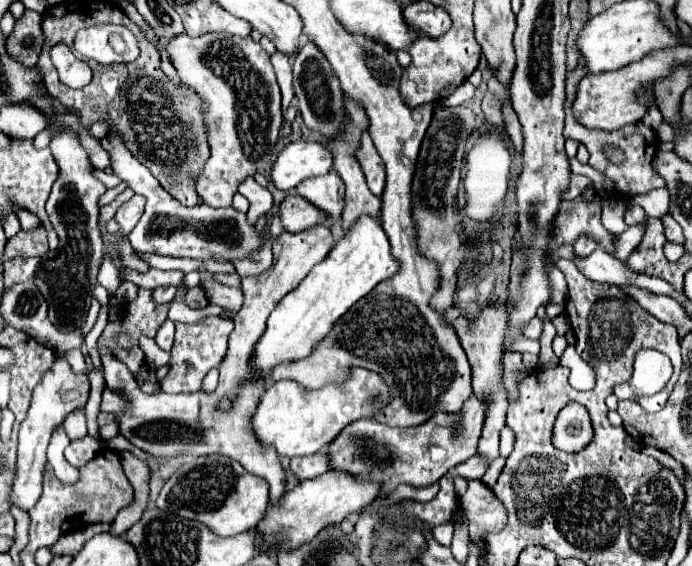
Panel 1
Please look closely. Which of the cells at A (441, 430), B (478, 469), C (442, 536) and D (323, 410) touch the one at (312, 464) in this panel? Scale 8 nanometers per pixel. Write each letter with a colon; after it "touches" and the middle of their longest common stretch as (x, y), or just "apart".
A: touches (327, 459)
B: apart
C: apart
D: touches (306, 455)

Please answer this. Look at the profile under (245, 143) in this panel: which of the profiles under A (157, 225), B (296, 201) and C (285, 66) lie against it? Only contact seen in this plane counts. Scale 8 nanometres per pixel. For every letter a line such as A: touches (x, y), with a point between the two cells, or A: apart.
A: touches (214, 207)
B: apart
C: touches (277, 83)

